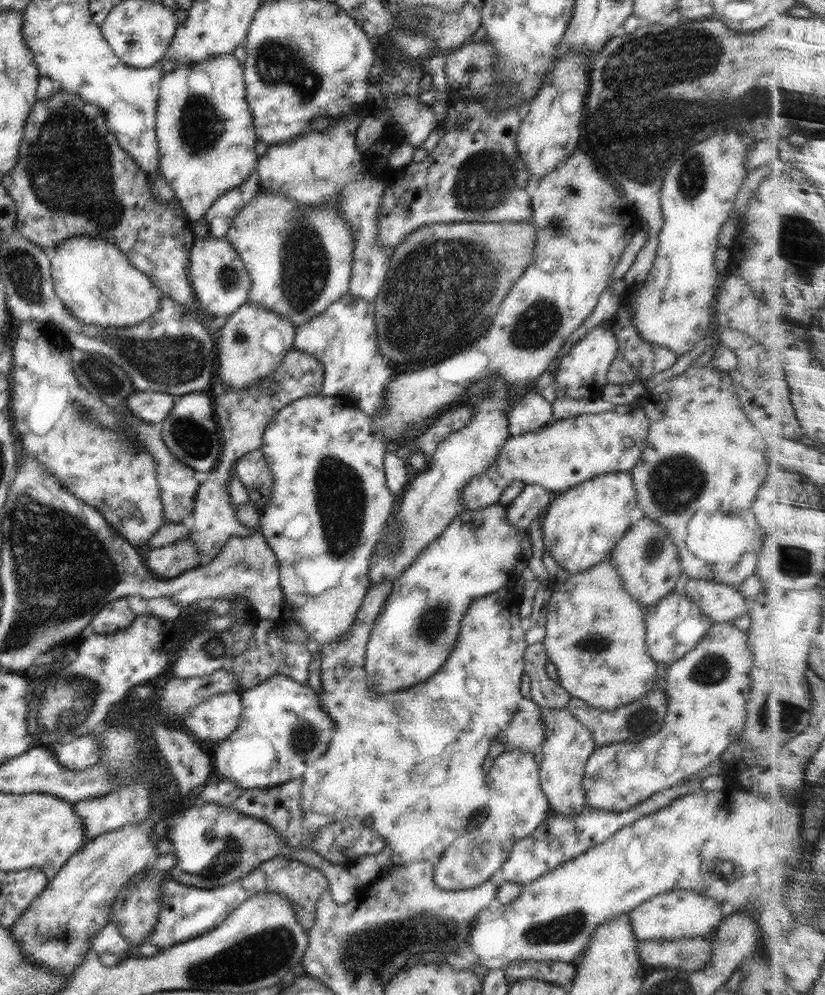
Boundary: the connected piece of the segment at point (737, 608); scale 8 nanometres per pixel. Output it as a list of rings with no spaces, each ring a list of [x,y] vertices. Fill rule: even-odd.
[[[690,578],[682,590],[714,623],[730,622],[744,614],[749,615],[750,600],[744,598],[736,587],[728,584]]]

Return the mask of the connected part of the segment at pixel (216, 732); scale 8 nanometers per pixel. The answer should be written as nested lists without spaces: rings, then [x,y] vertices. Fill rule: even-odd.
[[[236,691],[223,692],[191,708],[181,724],[191,730],[197,740],[220,742],[238,728],[241,712],[241,695]]]

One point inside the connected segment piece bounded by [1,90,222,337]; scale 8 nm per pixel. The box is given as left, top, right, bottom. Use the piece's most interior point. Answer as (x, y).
(72, 177)

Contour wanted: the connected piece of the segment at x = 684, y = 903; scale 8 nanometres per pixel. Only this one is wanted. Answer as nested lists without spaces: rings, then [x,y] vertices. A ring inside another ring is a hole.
[[[678,889],[666,891],[653,896],[652,899],[636,906],[629,913],[632,921],[632,931],[636,939],[642,940],[670,940],[702,938],[704,935],[716,929],[724,916],[722,906],[712,900],[712,897],[693,891]]]

